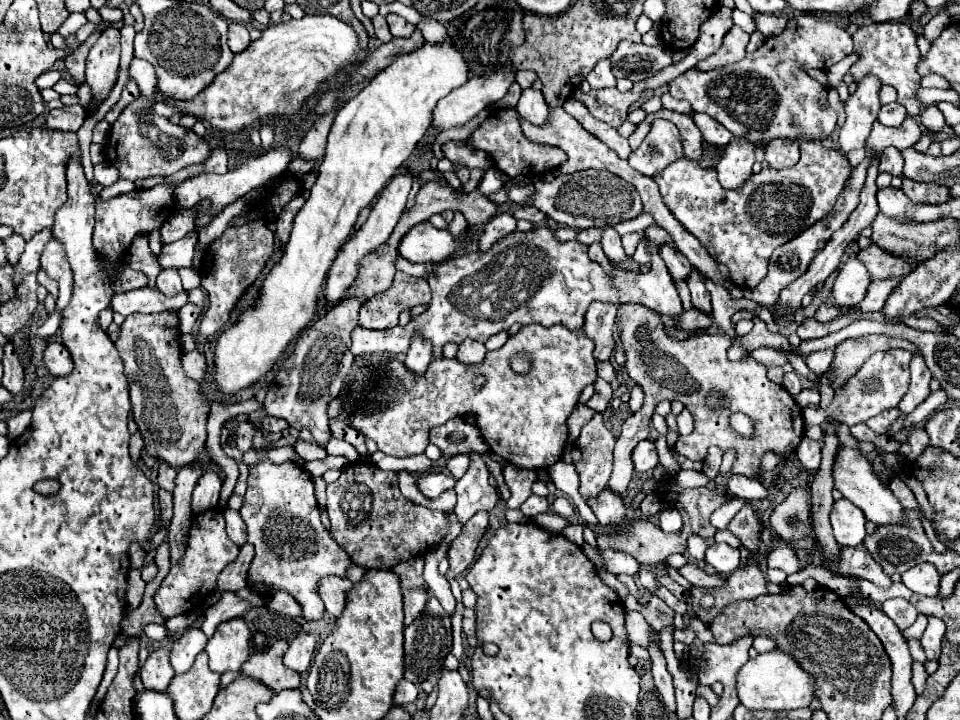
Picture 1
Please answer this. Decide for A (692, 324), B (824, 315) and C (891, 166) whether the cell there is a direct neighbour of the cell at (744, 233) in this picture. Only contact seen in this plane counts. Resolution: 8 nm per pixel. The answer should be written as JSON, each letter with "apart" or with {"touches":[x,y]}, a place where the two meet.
{"A":"apart","B":"apart","C":"apart"}

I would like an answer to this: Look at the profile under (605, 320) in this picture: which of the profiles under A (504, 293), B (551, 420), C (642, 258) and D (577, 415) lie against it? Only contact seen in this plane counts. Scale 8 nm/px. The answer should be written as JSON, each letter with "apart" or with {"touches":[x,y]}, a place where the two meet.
{"A":{"touches":[594,302]},"B":{"touches":[591,342]},"C":"apart","D":"apart"}

